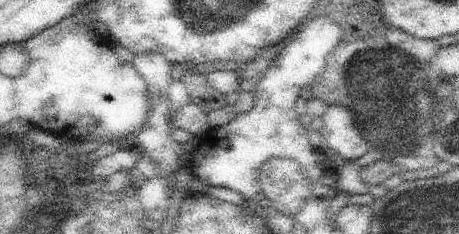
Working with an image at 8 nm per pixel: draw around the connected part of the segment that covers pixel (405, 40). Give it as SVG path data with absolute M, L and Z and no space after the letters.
M391 24L386 27L386 40L395 49L428 64L431 63L441 47L439 40L416 38Z

